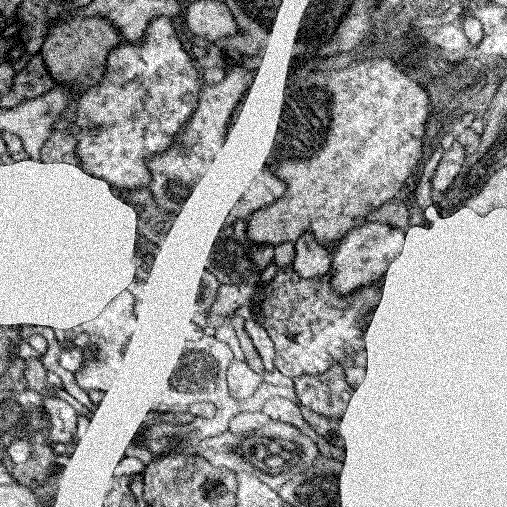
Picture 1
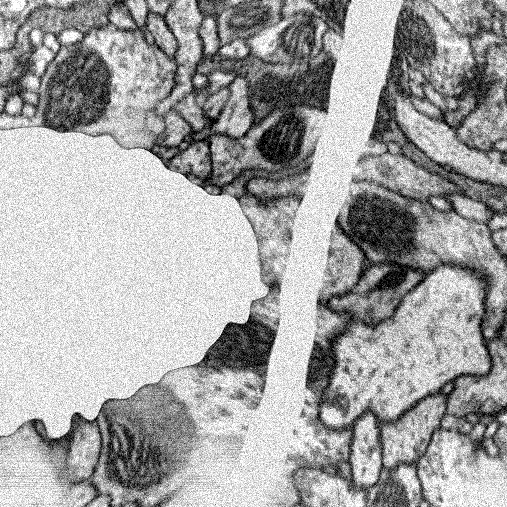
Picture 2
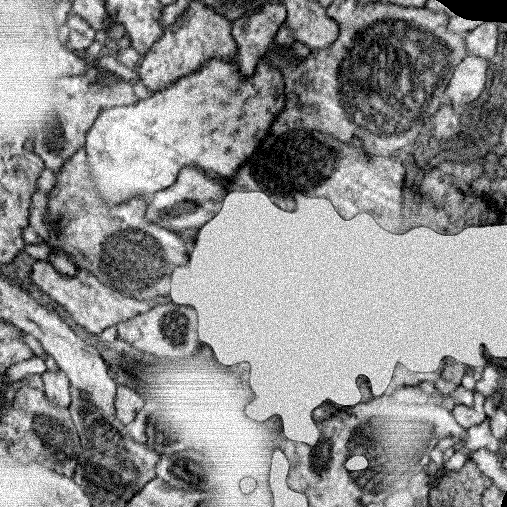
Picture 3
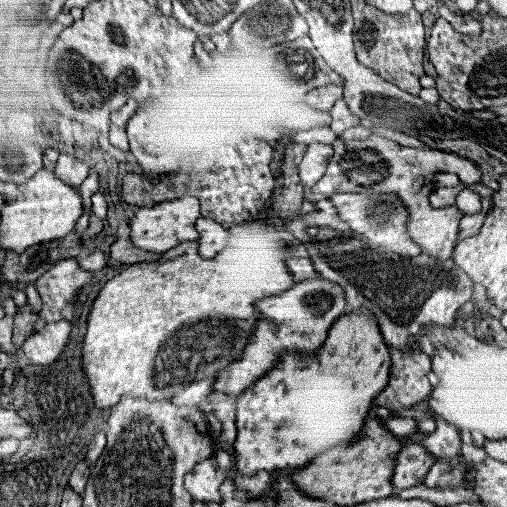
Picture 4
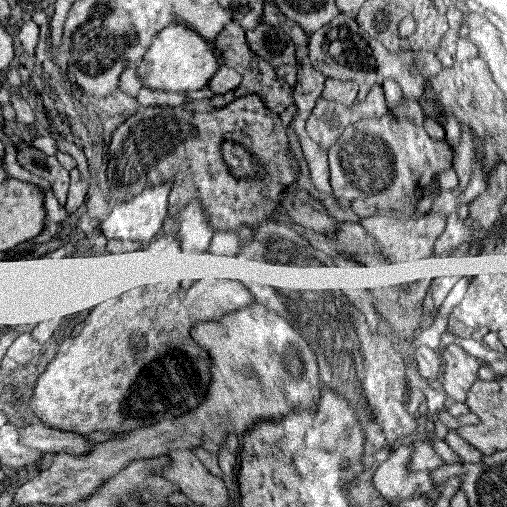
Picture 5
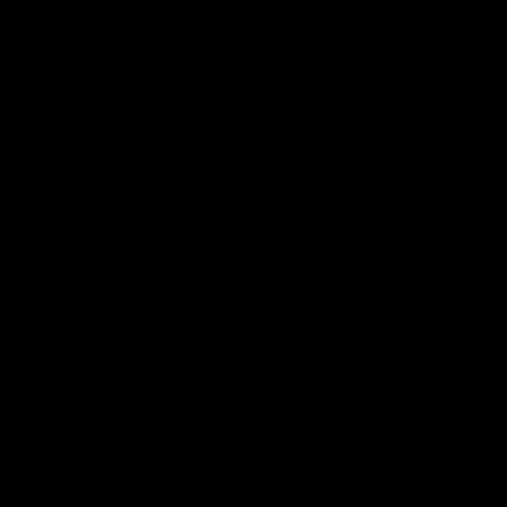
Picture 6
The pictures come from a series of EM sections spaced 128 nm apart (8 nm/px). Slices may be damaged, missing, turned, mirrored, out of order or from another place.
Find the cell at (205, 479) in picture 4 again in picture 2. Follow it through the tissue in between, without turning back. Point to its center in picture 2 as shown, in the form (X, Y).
(336, 498)

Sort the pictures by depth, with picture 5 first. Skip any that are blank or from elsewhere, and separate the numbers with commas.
5, 1, 4, 3, 2

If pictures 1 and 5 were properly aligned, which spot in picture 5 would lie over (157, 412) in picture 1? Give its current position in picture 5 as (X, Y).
(415, 119)

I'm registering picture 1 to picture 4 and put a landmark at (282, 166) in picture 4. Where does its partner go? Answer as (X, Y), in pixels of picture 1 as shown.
(262, 357)

